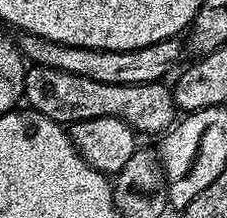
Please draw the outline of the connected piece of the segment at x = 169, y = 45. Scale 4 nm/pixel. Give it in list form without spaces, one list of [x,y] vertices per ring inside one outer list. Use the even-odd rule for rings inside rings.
[[[28,32],[18,37],[19,51],[32,65],[53,70],[65,70],[65,74],[81,74],[81,78],[93,78],[93,82],[105,82],[109,86],[137,86],[138,84],[154,84],[164,79],[163,75],[178,62],[185,52],[182,39],[153,42],[153,46],[145,46],[141,50],[97,50],[69,46],[61,42],[53,42],[49,38],[34,36]]]

